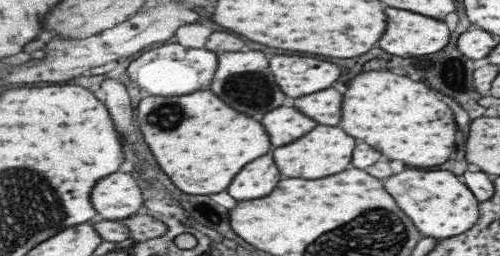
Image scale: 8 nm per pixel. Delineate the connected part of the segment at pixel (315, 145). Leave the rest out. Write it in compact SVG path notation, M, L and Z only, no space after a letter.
M319 125L313 129L313 133L305 135L301 141L295 141L293 145L285 145L281 149L275 149L275 161L281 169L281 173L287 173L287 177L301 177L301 179L323 179L335 173L345 171L351 165L353 159L353 149L357 139L351 137L347 131L341 127L329 127L329 125Z

